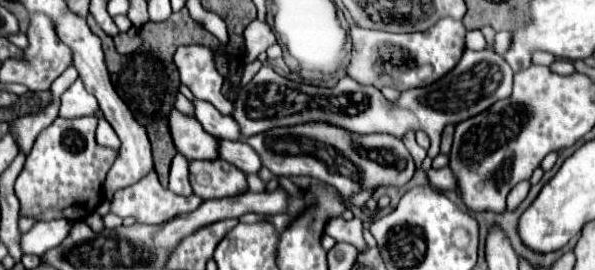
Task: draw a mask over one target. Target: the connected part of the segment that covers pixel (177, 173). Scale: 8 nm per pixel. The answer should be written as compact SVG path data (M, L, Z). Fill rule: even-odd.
M176 155L172 159L170 167L170 189L178 195L192 195L192 187L188 181L188 159L182 155Z

